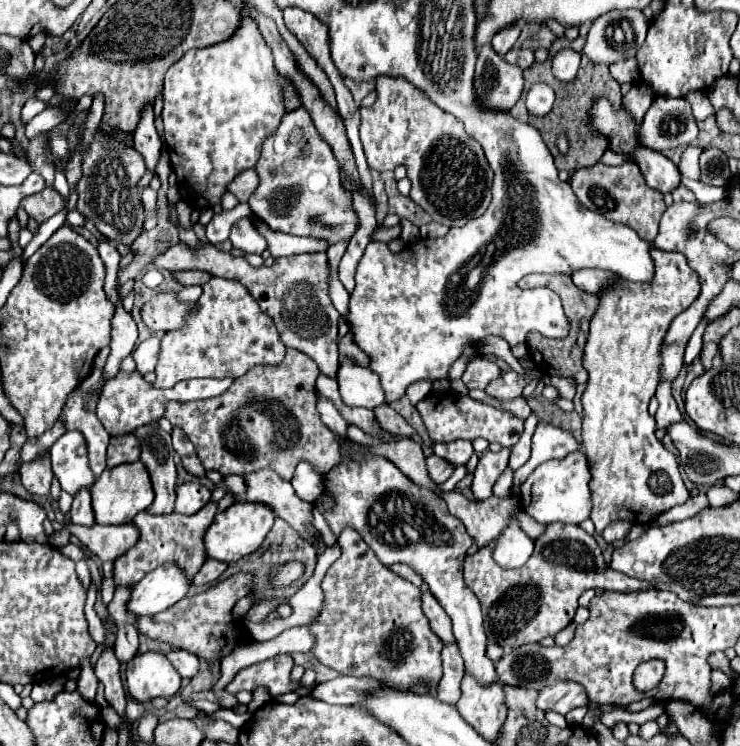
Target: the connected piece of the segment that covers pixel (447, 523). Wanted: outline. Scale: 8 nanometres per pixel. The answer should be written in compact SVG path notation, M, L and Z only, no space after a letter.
M319 394L317 412L323 424L339 435L341 442L341 462L325 476L325 488L333 494L335 506L323 516L335 536L339 536L345 526L351 526L383 564L391 566L393 562L403 562L415 568L453 622L453 636L465 660L465 670L483 684L497 682L495 664L485 656L485 630L479 600L463 582L461 568L473 540L465 532L461 520L451 516L445 502L431 490L413 484L391 460L373 454L367 446L351 444L347 435L349 422L343 420L331 400Z

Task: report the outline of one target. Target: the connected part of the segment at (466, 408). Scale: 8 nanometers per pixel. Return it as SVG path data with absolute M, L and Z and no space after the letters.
M453 392L429 394L425 400L421 400L417 404L417 410L419 410L433 442L453 442L459 438L463 438L463 440L485 438L489 442L501 444L503 448L511 448L519 440L519 434L523 432L523 420L517 420L513 414L501 412L501 410L491 408L477 400L471 400L469 396L453 398Z

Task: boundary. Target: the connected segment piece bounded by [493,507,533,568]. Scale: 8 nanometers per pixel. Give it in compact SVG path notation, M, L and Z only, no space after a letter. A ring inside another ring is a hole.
M517 507L513 511L511 524L499 534L499 540L493 552L493 560L501 568L519 568L529 560L533 552L533 540L517 524L516 513L519 510Z

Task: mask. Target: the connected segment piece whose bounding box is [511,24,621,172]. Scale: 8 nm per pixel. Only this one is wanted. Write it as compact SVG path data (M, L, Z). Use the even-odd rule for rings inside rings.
M581 24L581 26L579 26L579 36L577 36L575 40L557 38L557 40L553 42L553 46L551 46L549 60L543 62L543 64L535 62L531 68L527 68L527 70L523 72L523 76L525 76L525 90L523 90L521 100L511 108L511 114L513 114L515 118L533 124L533 126L541 132L545 144L549 146L549 150L551 150L551 154L553 154L553 158L555 158L555 166L557 166L559 170L567 170L567 172L575 172L575 170L579 170L581 166L593 166L593 164L597 164L599 158L603 156L603 152L607 150L607 140L605 140L603 136L593 134L593 132L589 130L589 126L587 126L589 108L591 108L591 102L595 100L595 96L597 96L597 98L599 98L599 96L607 96L607 98L611 98L611 102L613 102L615 106L621 104L619 82L607 72L607 66L601 68L601 72L599 72L599 66L593 64L593 62L581 52L581 50L583 50L583 44L585 44L585 34L587 34L587 26ZM563 48L571 48L571 50L577 50L577 52L581 54L579 72L577 72L575 80L571 80L571 82L561 82L561 80L557 80L557 78L551 74L551 60L553 60L553 54L557 54L557 52L563 50ZM535 82L547 82L547 84L551 84L551 86L555 88L555 94L557 94L557 100L555 100L555 106L553 106L551 114L549 114L549 116L543 116L543 118L531 116L531 114L527 112L527 108L523 108L525 94L527 94L527 90L531 88L531 84L535 84ZM559 134L567 134L569 140L571 140L571 148L569 148L567 154L561 154L561 152L557 150L557 146L555 146L555 138L557 138Z

